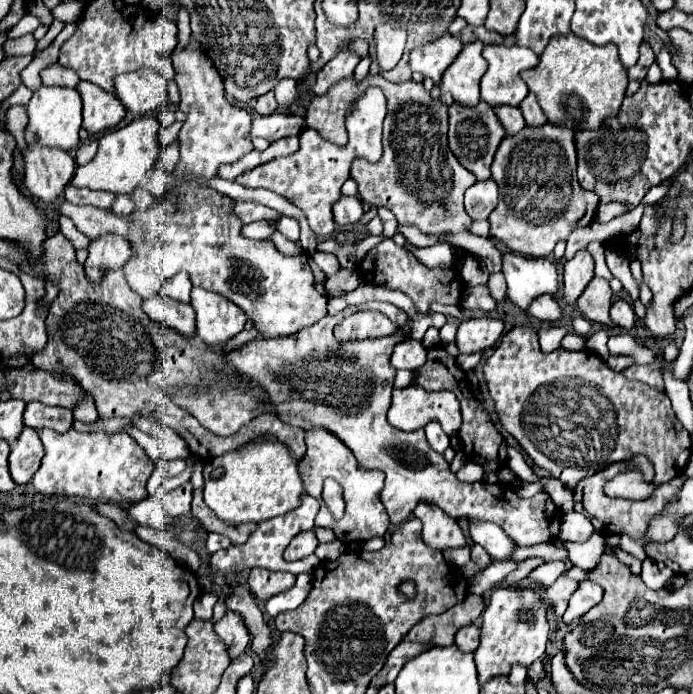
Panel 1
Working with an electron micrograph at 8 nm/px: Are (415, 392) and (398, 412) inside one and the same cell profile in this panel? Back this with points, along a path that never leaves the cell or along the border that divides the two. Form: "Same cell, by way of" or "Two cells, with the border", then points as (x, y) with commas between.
Same cell, by way of (409, 404)

